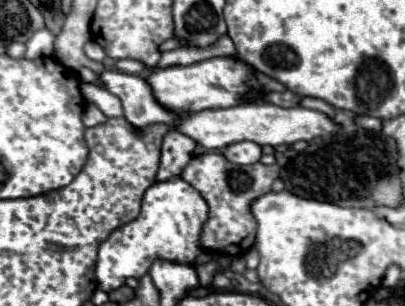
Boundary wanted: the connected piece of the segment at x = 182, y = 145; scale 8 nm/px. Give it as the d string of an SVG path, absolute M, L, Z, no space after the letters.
M168 131L162 139L162 161L156 179L174 179L182 173L186 163L192 159L196 143L178 133L178 131Z

